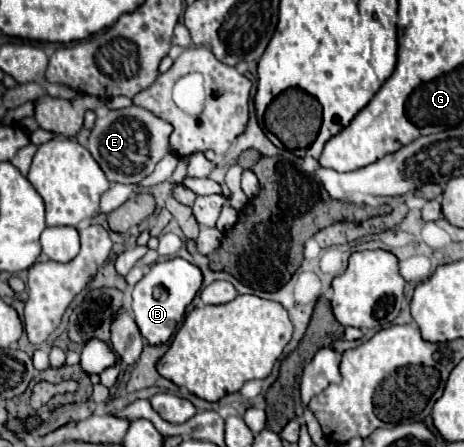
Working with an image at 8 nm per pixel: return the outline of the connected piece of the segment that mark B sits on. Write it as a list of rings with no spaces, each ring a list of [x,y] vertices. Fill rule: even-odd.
[[[180,257],[154,263],[150,267],[150,271],[134,285],[134,289],[132,289],[132,313],[134,313],[134,319],[136,319],[140,333],[144,335],[144,339],[150,345],[162,345],[174,335],[178,323],[184,321],[186,307],[196,297],[200,285],[202,285],[200,269],[192,263],[188,263],[186,259],[180,259]]]

